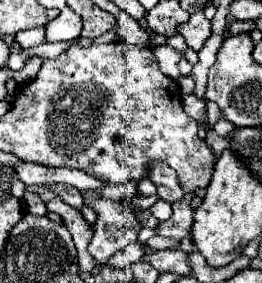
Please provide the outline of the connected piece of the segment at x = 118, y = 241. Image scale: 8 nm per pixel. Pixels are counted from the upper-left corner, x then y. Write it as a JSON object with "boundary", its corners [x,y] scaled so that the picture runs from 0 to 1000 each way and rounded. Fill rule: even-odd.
{"boundary":[[[328,700],[321,721],[374,763],[359,792],[359,834],[336,869],[366,940],[405,933],[450,883],[527,848],[542,799],[504,749],[466,735],[458,714],[405,700]]]}

